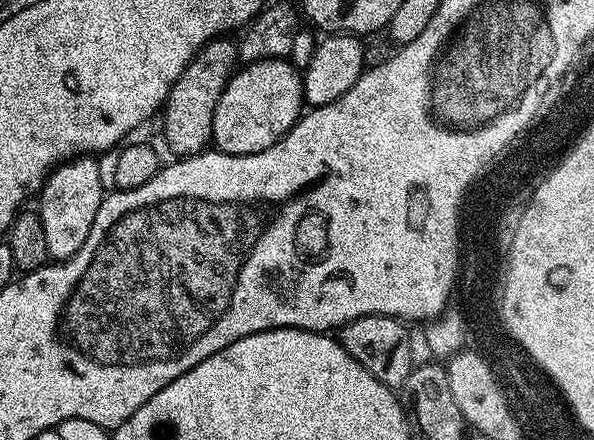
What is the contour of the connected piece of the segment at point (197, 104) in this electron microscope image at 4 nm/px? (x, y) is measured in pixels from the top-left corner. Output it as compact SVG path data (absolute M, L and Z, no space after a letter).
M224 35L201 46L185 71L181 71L177 83L173 83L171 94L161 110L161 118L163 117L163 133L167 136L167 145L175 152L176 158L193 157L212 144L213 115L217 111L223 89L237 69L237 45L231 39Z

